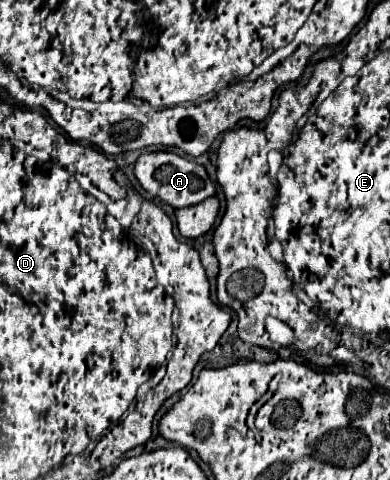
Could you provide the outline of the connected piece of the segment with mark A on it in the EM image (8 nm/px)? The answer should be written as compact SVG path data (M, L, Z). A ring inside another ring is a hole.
M145 152L139 156L137 164L135 164L135 176L139 180L139 184L155 198L159 198L161 202L173 206L173 208L187 208L187 206L195 206L199 202L203 202L205 198L215 196L215 182L209 178L207 170L185 158L179 156L175 152ZM157 172L159 172L159 180L157 180Z

